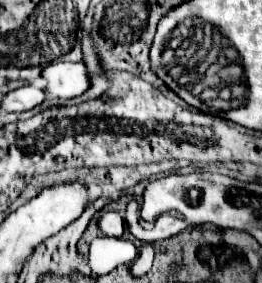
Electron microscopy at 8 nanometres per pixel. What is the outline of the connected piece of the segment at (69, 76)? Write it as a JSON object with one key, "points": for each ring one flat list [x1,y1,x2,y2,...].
{"points":[[51,63,43,69,43,77,49,81,51,97,77,97,91,87,85,63]]}

